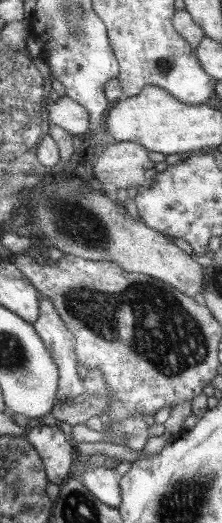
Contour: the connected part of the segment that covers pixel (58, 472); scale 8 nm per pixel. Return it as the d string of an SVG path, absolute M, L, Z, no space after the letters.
M42 426L32 428L24 437L38 453L48 482L62 486L72 462L72 448L66 436L58 427Z

